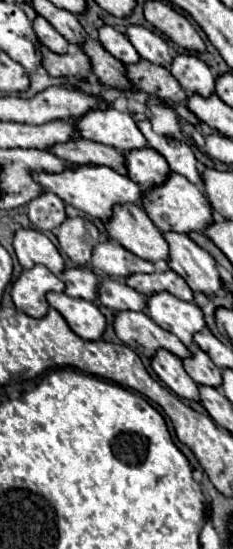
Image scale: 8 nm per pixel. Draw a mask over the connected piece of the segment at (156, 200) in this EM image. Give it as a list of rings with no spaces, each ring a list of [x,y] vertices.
[[[169,172],[163,184],[147,188],[143,192],[143,204],[141,208],[147,212],[147,216],[153,220],[153,224],[161,230],[173,230],[181,234],[189,234],[193,230],[203,232],[205,226],[213,220],[213,210],[207,198],[203,196],[201,188],[193,182],[189,182],[185,176],[177,172]]]

